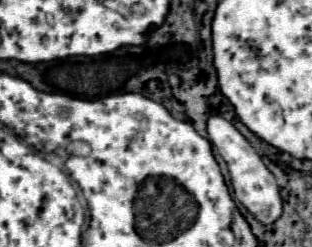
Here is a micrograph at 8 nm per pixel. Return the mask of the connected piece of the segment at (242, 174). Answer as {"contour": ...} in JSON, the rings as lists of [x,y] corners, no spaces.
{"contour":[[[219,115],[209,117],[207,121],[207,133],[209,133],[209,141],[213,147],[217,147],[219,155],[225,159],[227,167],[229,167],[229,175],[231,175],[231,183],[233,183],[233,191],[235,197],[247,207],[249,213],[253,213],[261,223],[269,225],[273,221],[279,219],[281,215],[281,207],[283,207],[283,199],[279,195],[279,187],[275,183],[273,173],[269,173],[269,169],[265,167],[265,163],[261,161],[261,157],[257,157],[257,151],[249,145],[249,141],[235,129],[233,123],[225,121]]]}

